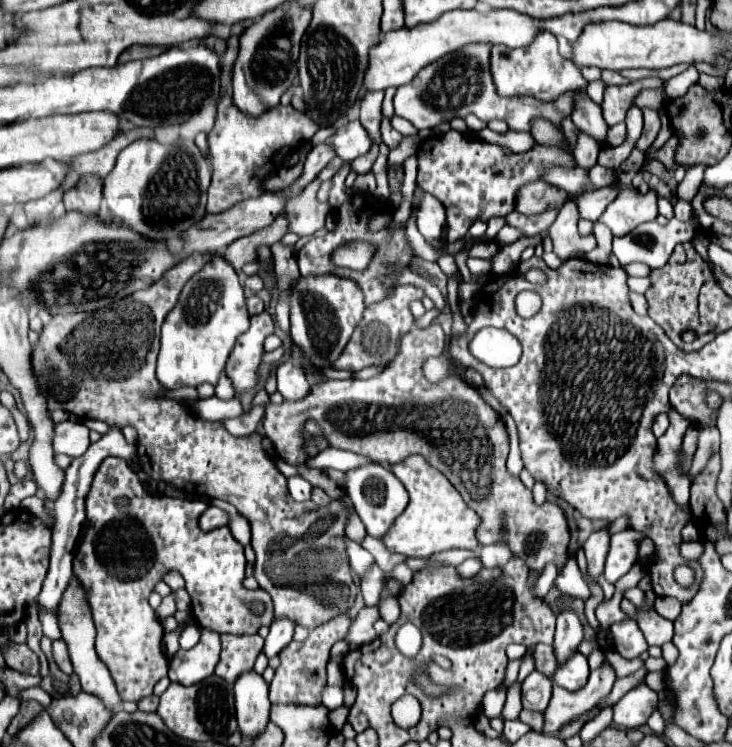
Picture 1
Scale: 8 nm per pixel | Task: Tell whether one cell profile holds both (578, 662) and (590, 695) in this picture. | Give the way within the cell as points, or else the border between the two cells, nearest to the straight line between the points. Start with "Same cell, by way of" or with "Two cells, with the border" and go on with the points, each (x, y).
Two cells, with the border (553, 684), (561, 685), (562, 687), (564, 687), (564, 689), (567, 689), (568, 691), (579, 691), (580, 689), (583, 689), (586, 686), (591, 670)

